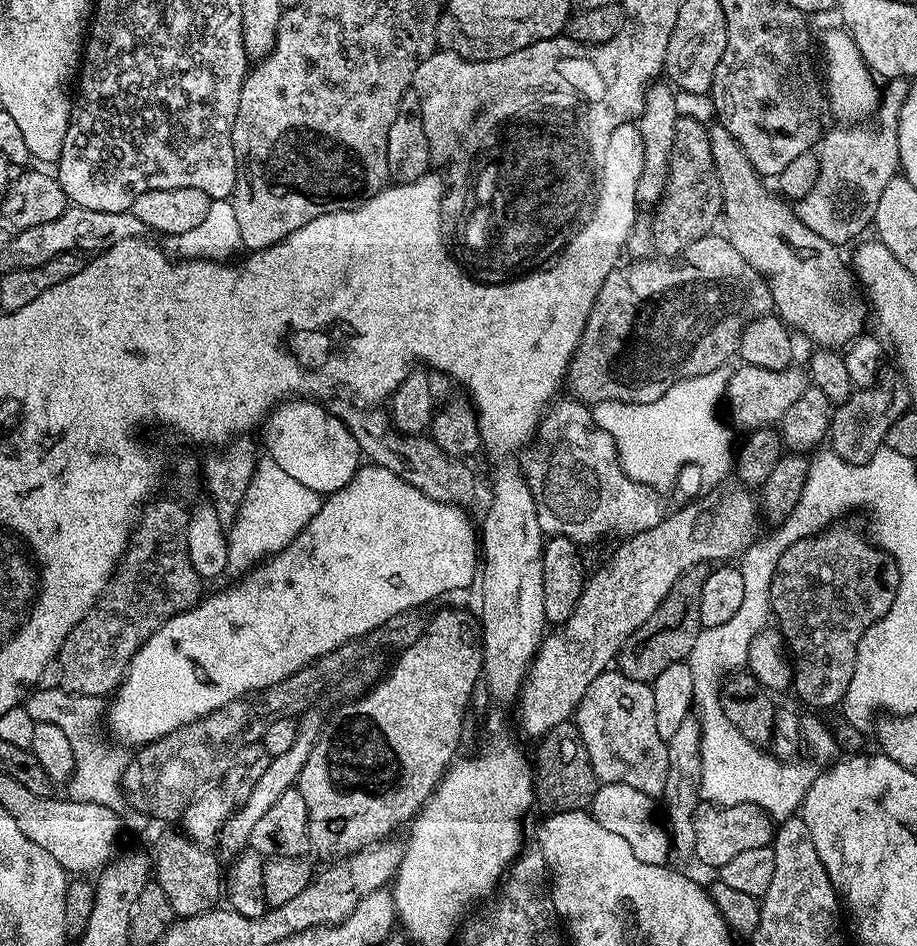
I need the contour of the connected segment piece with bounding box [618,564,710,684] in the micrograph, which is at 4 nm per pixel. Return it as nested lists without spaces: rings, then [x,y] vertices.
[[[707,564],[686,570],[686,574],[674,582],[670,594],[666,594],[658,610],[654,610],[654,614],[650,614],[650,618],[646,618],[646,622],[642,622],[642,626],[638,626],[630,638],[626,638],[618,657],[618,670],[621,674],[647,684],[656,680],[658,674],[666,670],[666,666],[687,661],[701,629],[702,586],[706,586],[709,571]]]

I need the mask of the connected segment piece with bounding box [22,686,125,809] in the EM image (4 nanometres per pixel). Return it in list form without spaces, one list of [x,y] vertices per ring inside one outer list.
[[[59,686],[53,688],[37,687],[28,693],[22,707],[30,714],[30,718],[38,723],[54,723],[66,732],[73,748],[76,764],[72,777],[66,784],[67,795],[78,802],[88,802],[106,808],[115,809],[116,803],[122,800],[122,777],[125,761],[120,760],[121,749],[107,748],[104,744],[96,744],[92,735],[96,732],[96,723],[102,720],[102,700],[98,696],[74,696]]]

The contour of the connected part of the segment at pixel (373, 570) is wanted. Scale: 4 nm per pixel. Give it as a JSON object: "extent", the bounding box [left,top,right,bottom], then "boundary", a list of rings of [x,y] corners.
{"extent":[106,462,478,746],"boundary":[[[371,462],[365,463],[356,471],[355,478],[346,487],[331,493],[321,503],[318,514],[314,514],[314,518],[310,518],[308,525],[284,549],[274,556],[267,557],[255,568],[246,572],[239,579],[241,580],[240,585],[232,584],[229,588],[214,593],[213,596],[205,595],[196,607],[188,608],[182,614],[167,620],[136,651],[128,667],[128,673],[124,676],[124,681],[114,693],[116,701],[109,708],[107,705],[106,724],[108,720],[109,730],[121,740],[121,742],[119,741],[121,745],[143,746],[149,744],[181,728],[183,724],[194,722],[242,696],[260,692],[264,688],[282,682],[287,676],[292,676],[307,664],[315,662],[319,656],[330,654],[330,650],[342,646],[347,640],[356,640],[360,636],[368,635],[375,628],[381,628],[386,622],[390,622],[390,618],[394,618],[406,610],[423,608],[431,605],[431,600],[436,600],[439,596],[446,595],[447,592],[456,592],[459,588],[470,587],[472,579],[474,579],[474,584],[478,576],[478,532],[477,529],[476,532],[472,529],[472,524],[464,512],[467,511],[455,504],[439,504],[437,500],[422,494],[422,490],[410,486],[410,482],[406,482],[401,476],[382,466]]]}

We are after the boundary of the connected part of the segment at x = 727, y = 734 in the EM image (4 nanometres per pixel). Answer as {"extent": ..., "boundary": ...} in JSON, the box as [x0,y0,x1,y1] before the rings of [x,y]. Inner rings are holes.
{"extent":[700,698,837,822],"boundary":[[[719,698],[713,699],[710,706],[701,717],[700,729],[700,749],[702,750],[702,782],[700,783],[701,797],[707,803],[721,804],[722,806],[738,806],[739,804],[753,804],[772,817],[773,821],[779,822],[789,820],[790,817],[797,815],[801,811],[802,801],[810,790],[814,778],[824,771],[837,759],[836,740],[832,737],[832,732],[819,720],[819,715],[808,714],[804,716],[802,727],[804,729],[804,739],[806,741],[806,755],[803,758],[794,760],[780,760],[773,756],[771,751],[763,747],[752,744],[738,730],[734,730],[734,725],[730,718],[726,718],[726,710],[722,710],[722,702]]]}

